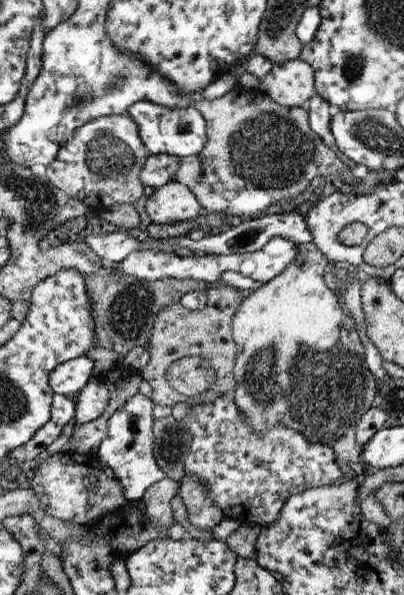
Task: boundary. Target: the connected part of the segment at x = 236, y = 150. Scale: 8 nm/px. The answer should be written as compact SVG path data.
M232 90L216 100L197 97L192 104L206 119L207 142L197 155L180 157L174 180L194 192L203 211L240 221L242 217L250 219L265 214L269 206L278 202L292 204L293 197L303 192L317 176L340 176L352 188L362 183L311 129L306 106L283 107L251 94L251 106L243 108L243 96L245 92L239 92L239 96L233 98Z

